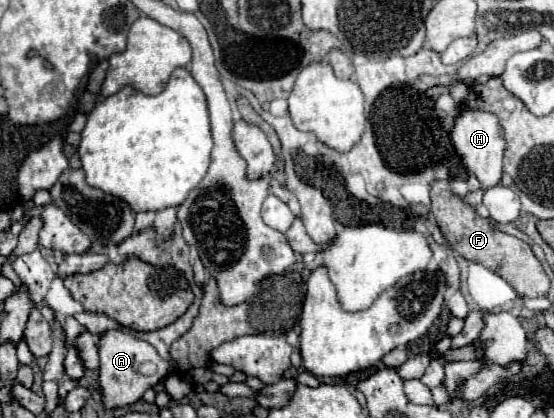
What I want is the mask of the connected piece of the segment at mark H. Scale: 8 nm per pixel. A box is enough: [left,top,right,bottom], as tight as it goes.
[451,105,505,189]

